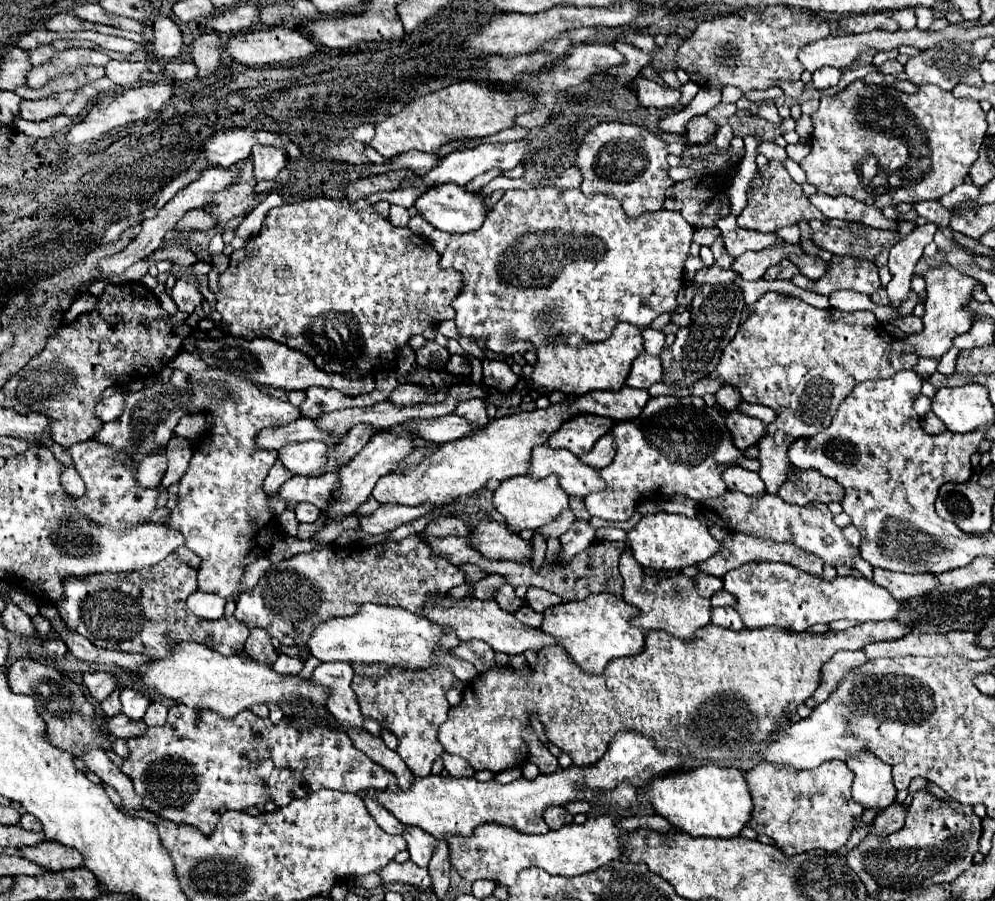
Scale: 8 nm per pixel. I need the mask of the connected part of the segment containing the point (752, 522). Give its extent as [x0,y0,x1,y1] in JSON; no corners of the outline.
[700,491,858,567]

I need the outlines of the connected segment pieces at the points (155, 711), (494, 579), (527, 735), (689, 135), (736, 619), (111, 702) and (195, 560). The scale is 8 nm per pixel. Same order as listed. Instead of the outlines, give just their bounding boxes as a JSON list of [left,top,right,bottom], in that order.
[[142,703,168,727],[474,575,506,599],[522,727,558,773],[684,115,716,145],[712,607,744,631],[100,689,122,717],[176,545,200,569]]

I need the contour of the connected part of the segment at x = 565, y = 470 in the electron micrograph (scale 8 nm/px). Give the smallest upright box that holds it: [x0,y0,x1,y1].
[528,445,606,497]

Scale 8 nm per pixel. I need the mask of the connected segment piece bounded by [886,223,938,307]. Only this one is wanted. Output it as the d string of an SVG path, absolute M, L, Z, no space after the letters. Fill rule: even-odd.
M926 223L922 227L916 227L910 235L902 237L896 245L892 245L888 253L888 269L892 273L892 281L886 285L892 307L898 307L910 293L910 279L914 275L914 265L922 257L924 247L932 243L936 231L938 227L934 223Z

